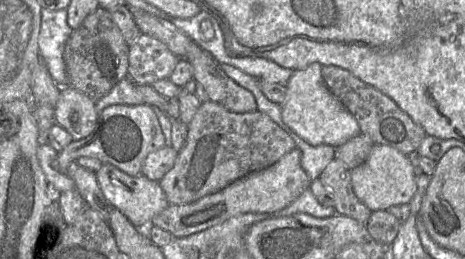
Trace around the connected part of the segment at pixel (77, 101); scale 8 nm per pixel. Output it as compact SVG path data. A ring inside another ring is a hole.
M70 85L61 86L54 107L54 121L63 127L73 140L90 135L97 122L95 102Z

